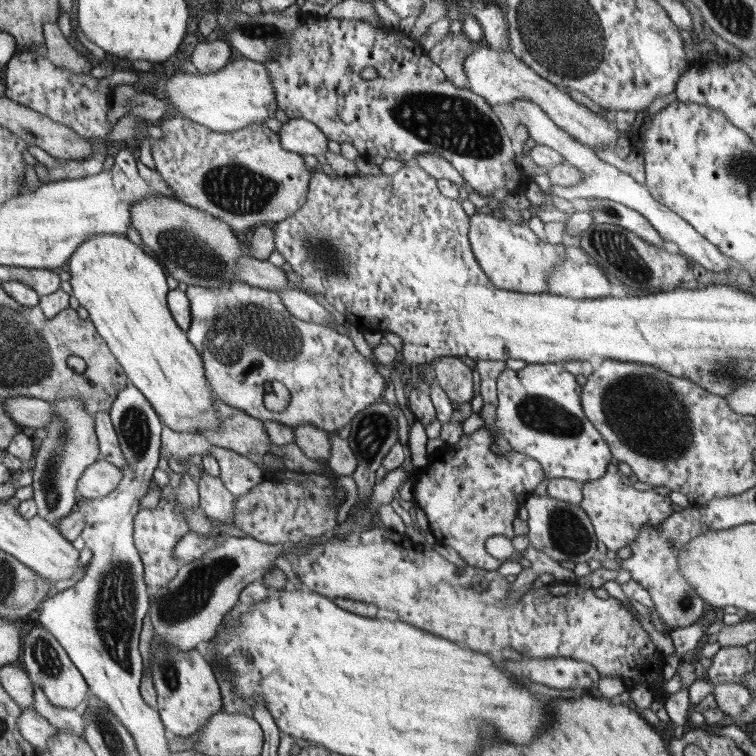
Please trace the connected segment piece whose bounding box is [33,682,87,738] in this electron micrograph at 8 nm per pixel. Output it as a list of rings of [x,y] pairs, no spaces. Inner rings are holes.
[[[33,682],[33,700],[35,700],[35,712],[39,712],[39,716],[43,716],[51,726],[59,728],[59,730],[67,730],[73,736],[83,738],[85,736],[85,718],[81,716],[79,710],[71,710],[71,708],[59,708],[53,706],[47,696],[37,688],[37,684]]]

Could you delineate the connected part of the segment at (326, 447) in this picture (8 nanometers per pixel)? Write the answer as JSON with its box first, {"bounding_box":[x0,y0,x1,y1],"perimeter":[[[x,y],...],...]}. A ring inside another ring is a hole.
{"bounding_box":[291,424,331,462],"perimeter":[[[297,424],[291,426],[293,436],[295,436],[295,444],[301,448],[301,452],[311,458],[311,462],[315,460],[329,460],[331,458],[331,440],[329,440],[329,432],[315,428],[311,424]]]}

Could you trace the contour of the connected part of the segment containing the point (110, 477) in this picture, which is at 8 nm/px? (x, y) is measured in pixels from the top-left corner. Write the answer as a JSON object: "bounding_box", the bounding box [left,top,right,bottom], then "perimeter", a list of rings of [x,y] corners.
{"bounding_box":[77,458,123,500],"perimeter":[[[99,458],[91,466],[87,466],[83,476],[79,478],[77,490],[87,500],[107,498],[119,486],[121,478],[123,478],[123,472],[117,466],[113,466],[111,462],[105,462],[103,458]]]}

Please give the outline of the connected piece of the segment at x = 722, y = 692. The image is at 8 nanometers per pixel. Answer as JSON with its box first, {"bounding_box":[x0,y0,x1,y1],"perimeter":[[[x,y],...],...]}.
{"bounding_box":[713,682,751,720],"perimeter":[[[723,682],[723,684],[713,684],[713,692],[717,708],[725,714],[729,714],[731,720],[735,720],[737,716],[743,714],[743,710],[751,704],[751,690],[745,688],[743,684],[735,684],[735,682]]]}

